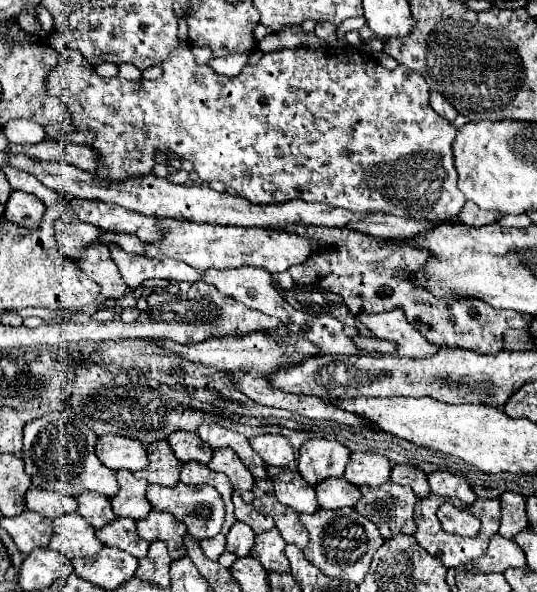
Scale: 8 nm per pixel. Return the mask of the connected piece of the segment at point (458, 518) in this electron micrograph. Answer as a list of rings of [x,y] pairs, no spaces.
[[[443,503],[437,511],[437,517],[441,521],[443,531],[453,535],[474,537],[480,530],[481,523],[475,515],[461,511],[451,503]]]

